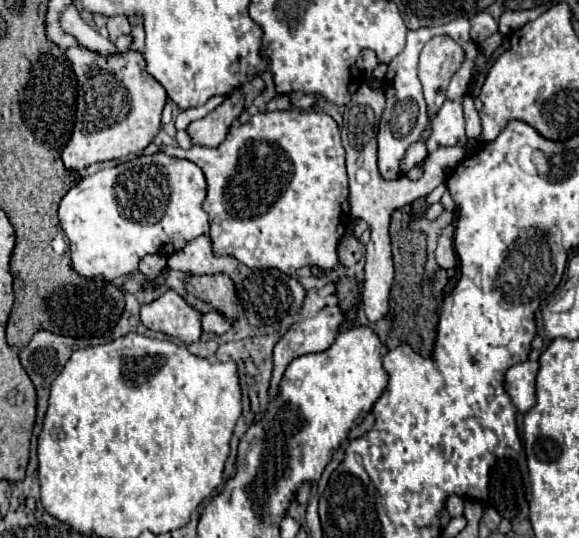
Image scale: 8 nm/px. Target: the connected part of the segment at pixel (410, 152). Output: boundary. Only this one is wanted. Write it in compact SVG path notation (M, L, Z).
M426 128L426 130L422 132L422 138L420 138L418 142L414 142L414 144L408 146L408 150L406 150L404 158L402 158L402 164L400 164L402 174L406 174L408 170L412 170L418 162L422 162L422 160L426 158L426 154L428 154L428 150L426 150L426 140L428 140L428 138L430 138L430 128Z

